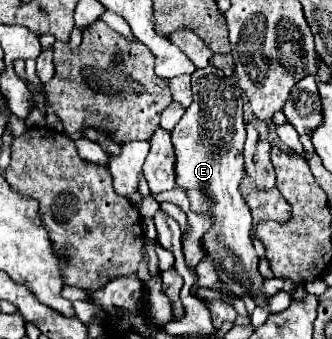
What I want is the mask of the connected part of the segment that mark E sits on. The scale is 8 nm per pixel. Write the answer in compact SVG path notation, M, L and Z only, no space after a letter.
M210 66L210 68L200 68L192 74L192 92L194 92L194 102L190 108L184 112L180 122L172 130L172 140L174 140L174 152L176 152L176 176L178 176L178 186L190 188L190 200L202 208L206 200L214 200L214 214L216 214L216 224L210 228L210 232L202 238L202 248L210 258L214 258L216 272L224 284L226 290L234 292L236 296L252 296L256 306L266 306L268 298L262 294L264 288L264 276L258 270L260 256L256 254L252 240L250 240L250 226L252 226L252 216L250 210L240 194L240 182L244 178L244 140L246 140L246 128L242 120L242 98L240 98L240 88L224 78L222 70Z

